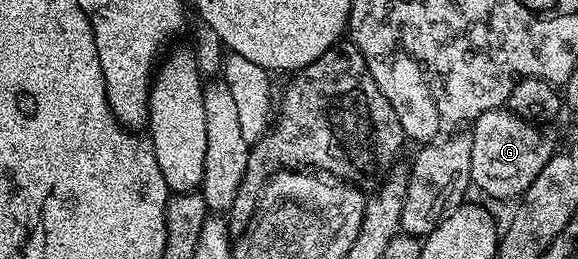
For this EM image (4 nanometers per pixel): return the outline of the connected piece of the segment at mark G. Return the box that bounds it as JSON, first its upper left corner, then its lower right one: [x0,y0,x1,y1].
[470,107,558,200]

